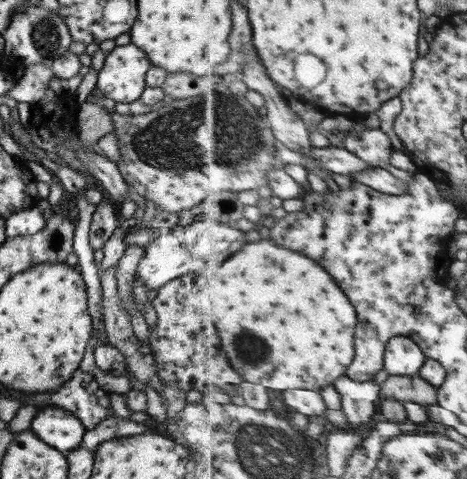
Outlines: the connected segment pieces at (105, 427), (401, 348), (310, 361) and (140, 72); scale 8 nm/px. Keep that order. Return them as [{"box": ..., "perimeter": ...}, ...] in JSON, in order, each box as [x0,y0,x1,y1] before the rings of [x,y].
[{"box":[81,413,148,452],"perimeter":[[[121,413],[121,415],[103,419],[93,430],[86,430],[83,434],[81,446],[93,452],[95,446],[103,440],[111,440],[111,438],[117,438],[117,436],[133,436],[145,432],[148,431],[142,423],[124,419],[124,414]]]},{"box":[385,338,428,376],"perimeter":[[[393,338],[386,348],[385,369],[390,376],[415,376],[424,368],[428,357],[411,338]]]},{"box":[197,240,357,392],"perimeter":[[[261,240],[245,244],[235,256],[228,258],[218,268],[216,275],[219,284],[217,280],[203,280],[201,286],[223,286],[221,290],[227,292],[227,302],[223,300],[225,296],[217,296],[215,292],[207,294],[203,288],[197,292],[197,300],[202,300],[199,308],[214,308],[221,312],[217,312],[216,325],[225,353],[233,369],[241,373],[245,381],[273,391],[304,389],[320,392],[323,386],[329,386],[347,374],[355,358],[357,312],[347,294],[323,266],[301,252],[281,248],[271,240]]]},{"box":[94,45,150,102],"perimeter":[[[115,45],[104,56],[103,66],[97,72],[94,88],[114,102],[133,102],[145,84],[143,78],[150,67],[146,54],[136,45]]]}]

